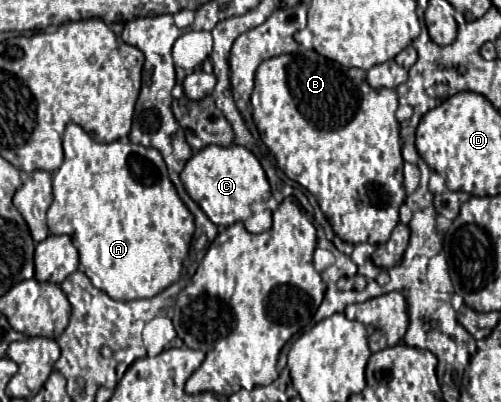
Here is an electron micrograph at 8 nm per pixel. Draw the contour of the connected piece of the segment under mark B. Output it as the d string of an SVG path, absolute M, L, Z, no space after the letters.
M314 50L268 58L256 70L252 116L262 142L276 158L278 168L316 196L336 236L350 244L382 244L398 224L398 208L404 204L406 192L396 108L396 90L374 90L368 86L364 70L344 68Z

